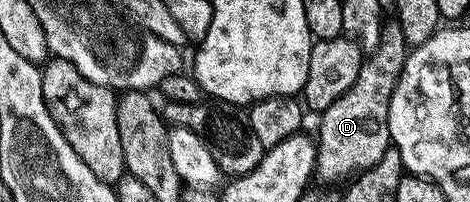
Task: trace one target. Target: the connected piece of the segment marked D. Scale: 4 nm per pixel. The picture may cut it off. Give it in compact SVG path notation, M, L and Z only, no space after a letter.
M386 20L382 23L380 40L374 50L360 68L360 76L326 110L321 111L316 133L316 149L318 160L316 174L320 179L344 178L357 175L367 170L386 150L391 149L390 133L388 132L388 108L392 100L392 92L396 92L396 84L400 80L400 72L404 72L404 64L408 47L404 40L404 28L400 28L397 20Z

